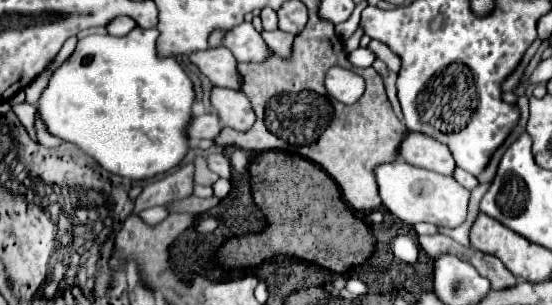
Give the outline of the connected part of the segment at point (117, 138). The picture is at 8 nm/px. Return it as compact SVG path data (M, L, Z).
M135 26L129 34L119 38L103 34L79 40L73 54L51 76L37 104L51 134L75 144L111 174L129 180L147 180L163 174L179 166L189 152L185 130L193 118L191 106L195 104L195 88L173 56L159 56L157 38L157 28Z

